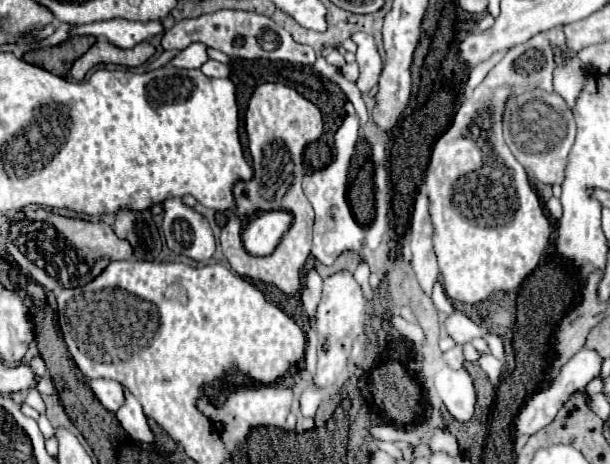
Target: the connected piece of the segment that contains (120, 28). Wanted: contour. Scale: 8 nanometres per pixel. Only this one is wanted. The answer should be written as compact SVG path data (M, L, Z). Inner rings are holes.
M107 20L107 22L93 22L93 24L83 24L73 28L73 34L105 36L111 44L119 48L133 48L135 44L159 32L163 32L161 22L141 24L141 22L129 22L129 20Z

